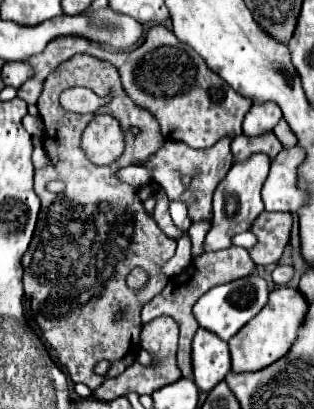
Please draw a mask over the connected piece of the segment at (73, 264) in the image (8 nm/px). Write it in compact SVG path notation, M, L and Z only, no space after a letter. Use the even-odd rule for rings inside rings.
M75 55L61 63L45 79L37 109L45 125L43 147L47 165L35 171L35 191L41 199L41 211L31 245L23 255L25 315L31 327L35 321L41 339L55 351L57 363L69 373L71 381L97 389L105 379L95 373L99 361L105 359L111 363L107 377L117 377L135 363L141 351L141 309L167 285L167 277L159 267L173 257L177 243L145 211L137 189L117 177L117 171L123 167L147 163L153 151L163 147L165 139L151 111L143 111L119 87L117 67L91 55ZM75 85L87 87L99 97L113 93L111 103L101 107L101 111L119 119L127 143L123 157L113 165L97 167L79 149L81 133L93 115L65 111L59 103L59 95ZM131 127L141 127L141 133L133 135ZM57 179L65 183L65 191L47 191L47 183ZM101 203L107 205L105 211L99 207ZM135 267L141 267L149 275L143 289L129 289L125 283L125 277Z

